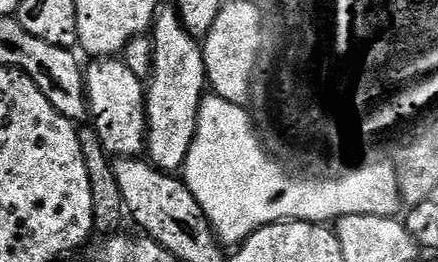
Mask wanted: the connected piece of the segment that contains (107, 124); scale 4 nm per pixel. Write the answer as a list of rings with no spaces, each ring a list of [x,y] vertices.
[[[99,56],[85,66],[87,112],[103,149],[115,158],[139,158],[146,148],[146,85],[121,58]]]

